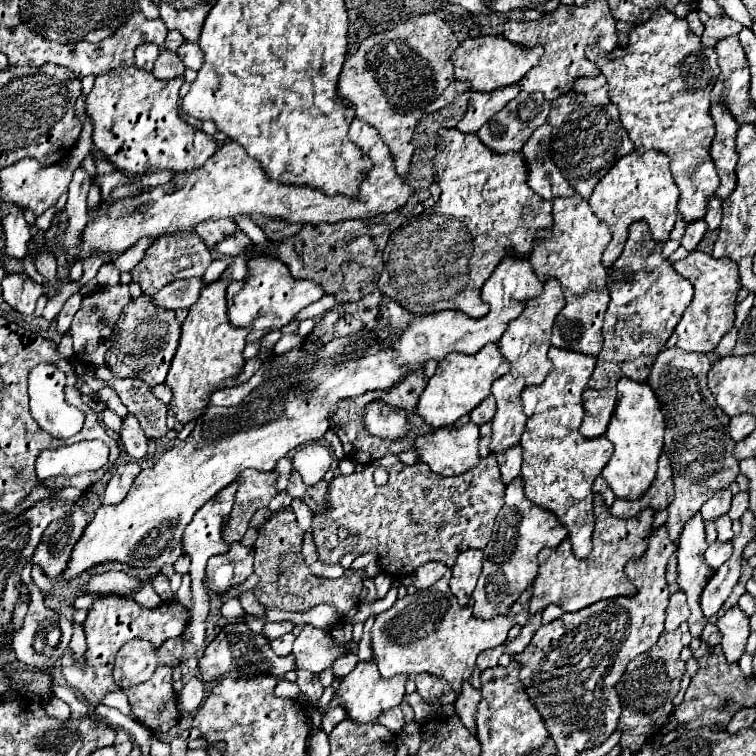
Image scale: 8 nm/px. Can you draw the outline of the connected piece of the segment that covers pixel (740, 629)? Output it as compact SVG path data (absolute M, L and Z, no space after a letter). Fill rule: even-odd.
M730 608L718 618L716 626L722 632L722 648L728 662L738 662L746 650L746 640L750 636L750 618L738 608Z

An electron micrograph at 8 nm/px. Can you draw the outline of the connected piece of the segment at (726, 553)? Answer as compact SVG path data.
M714 542L712 546L708 546L706 554L704 554L704 560L710 568L718 570L728 558L732 556L732 542L728 544L722 544L722 542Z

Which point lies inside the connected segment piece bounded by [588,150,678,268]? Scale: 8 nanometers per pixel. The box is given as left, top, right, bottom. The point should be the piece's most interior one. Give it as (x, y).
(639, 186)

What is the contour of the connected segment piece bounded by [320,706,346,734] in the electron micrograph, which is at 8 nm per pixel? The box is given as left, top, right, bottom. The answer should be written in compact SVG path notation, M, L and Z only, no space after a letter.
M334 706L334 708L330 708L330 710L326 710L326 714L324 714L324 720L322 720L322 730L326 732L326 734L330 734L332 732L332 728L338 724L338 722L342 722L346 718L346 710L342 708L342 706Z

